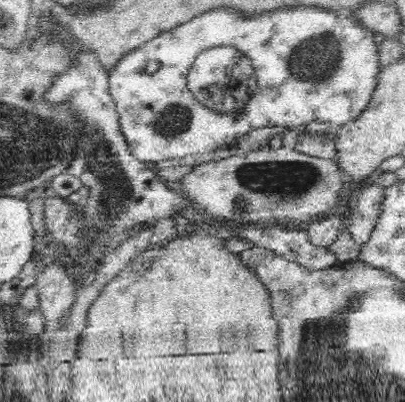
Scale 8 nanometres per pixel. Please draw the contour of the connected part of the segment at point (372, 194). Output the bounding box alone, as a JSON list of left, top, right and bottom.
[345,183,383,245]

